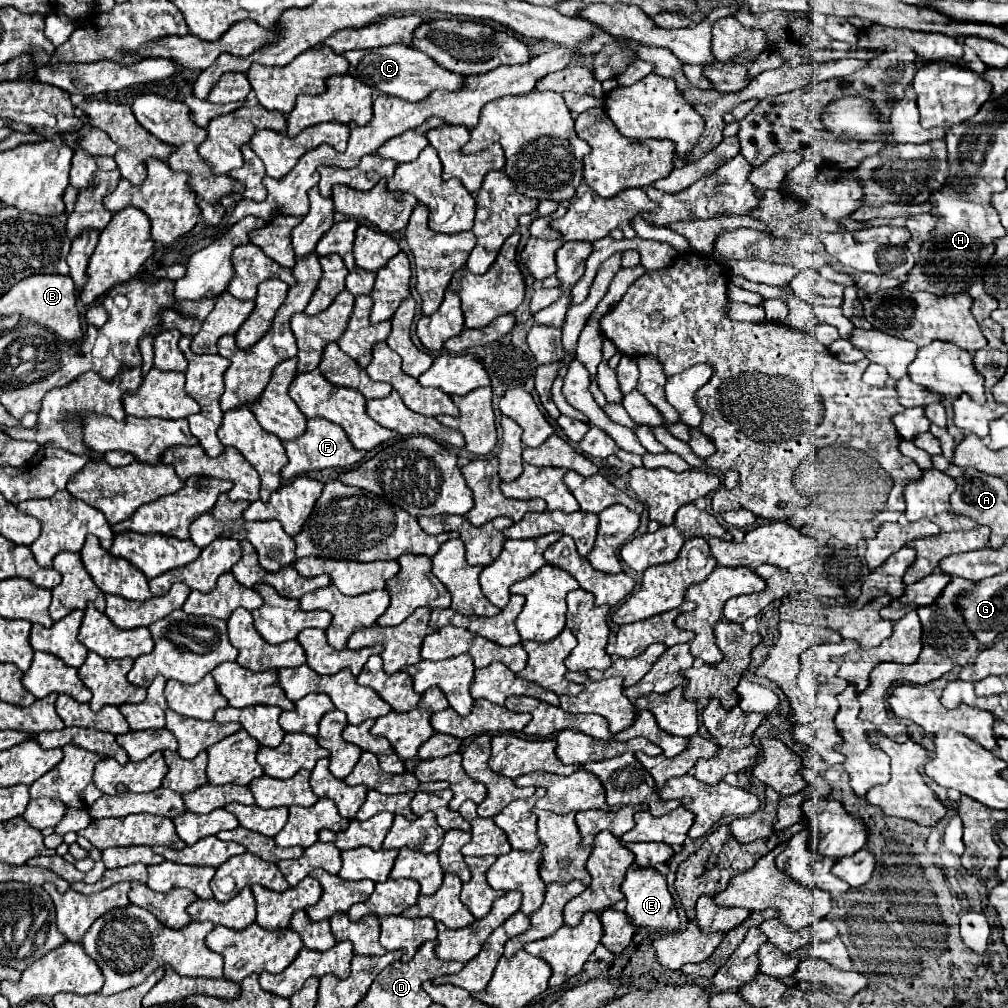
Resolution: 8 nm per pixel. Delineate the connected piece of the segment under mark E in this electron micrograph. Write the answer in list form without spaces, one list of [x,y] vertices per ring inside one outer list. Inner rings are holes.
[[[636,868],[626,872],[626,878],[620,886],[626,896],[626,916],[634,926],[650,926],[650,928],[668,928],[676,930],[680,926],[678,912],[674,908],[672,894],[668,892],[666,878],[652,868]]]

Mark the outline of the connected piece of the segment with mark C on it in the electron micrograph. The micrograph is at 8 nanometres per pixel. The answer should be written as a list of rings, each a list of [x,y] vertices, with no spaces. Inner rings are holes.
[[[390,44],[382,48],[370,48],[370,50],[350,50],[350,52],[344,52],[344,58],[350,64],[348,68],[350,76],[362,80],[370,88],[376,88],[384,94],[390,94],[408,102],[424,100],[434,90],[454,92],[464,84],[464,76],[454,74],[446,68],[440,68],[430,56],[406,44]]]

